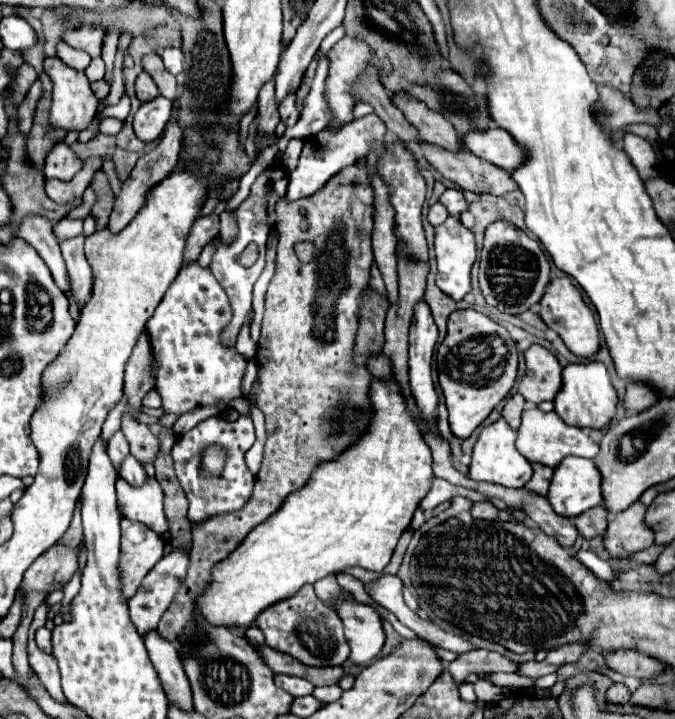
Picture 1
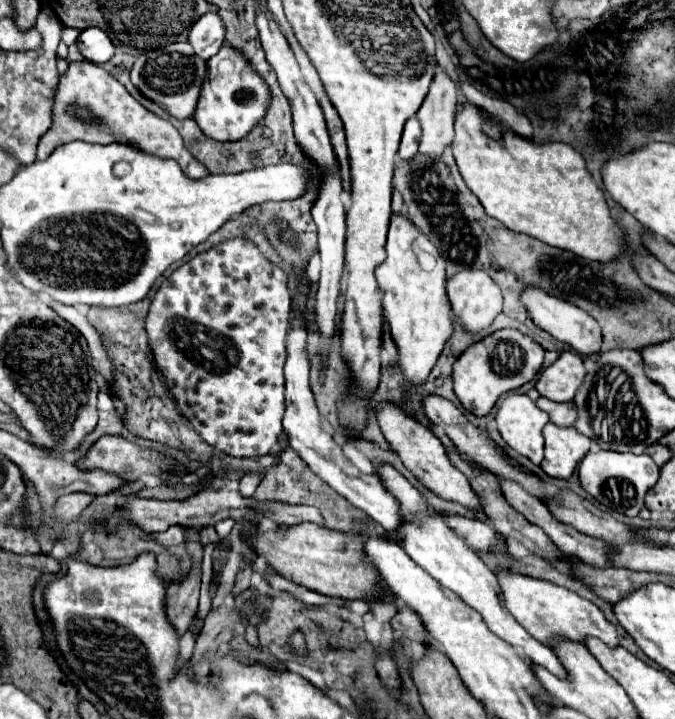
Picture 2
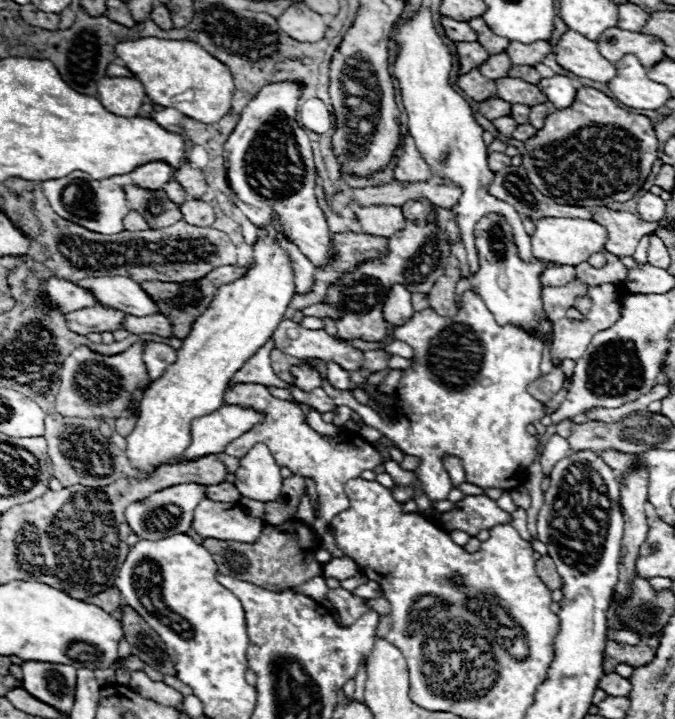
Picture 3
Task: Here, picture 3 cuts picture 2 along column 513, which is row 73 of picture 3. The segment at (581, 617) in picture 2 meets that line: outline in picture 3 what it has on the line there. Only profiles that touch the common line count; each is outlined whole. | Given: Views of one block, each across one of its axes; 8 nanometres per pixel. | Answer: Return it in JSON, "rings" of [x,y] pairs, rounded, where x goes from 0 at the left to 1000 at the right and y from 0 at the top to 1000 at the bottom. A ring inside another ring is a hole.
{"rings":[[[841,42],[839,47],[833,47],[824,56],[818,75],[836,97],[859,108],[901,114],[913,103],[910,89],[901,86],[895,78],[889,78],[883,61],[877,56],[868,56],[856,45]]]}

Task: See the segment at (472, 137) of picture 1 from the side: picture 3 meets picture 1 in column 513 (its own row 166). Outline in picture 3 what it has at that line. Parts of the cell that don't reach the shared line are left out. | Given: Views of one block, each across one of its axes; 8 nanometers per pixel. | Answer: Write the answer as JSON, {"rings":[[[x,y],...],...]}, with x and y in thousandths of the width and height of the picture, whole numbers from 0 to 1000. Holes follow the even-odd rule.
{"rings":[[[228,223],[228,225],[216,225],[216,228],[199,234],[196,239],[184,243],[184,249],[188,255],[175,256],[175,259],[201,256],[201,259],[210,259],[210,261],[234,264],[246,253],[255,250],[255,234],[252,234],[252,228],[246,228],[240,223]]]}

